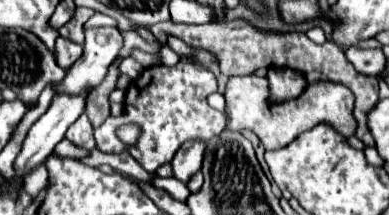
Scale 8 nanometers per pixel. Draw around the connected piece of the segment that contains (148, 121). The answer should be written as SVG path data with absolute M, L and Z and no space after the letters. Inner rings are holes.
M184 57L174 67L164 65L152 65L146 67L126 89L124 95L124 111L120 117L108 117L96 131L96 149L102 153L120 153L124 149L130 151L130 155L148 171L156 173L156 169L164 163L170 163L174 153L184 141L190 139L202 139L208 141L210 137L216 137L226 127L226 117L220 111L214 111L206 97L210 93L216 93L218 83L212 71L208 71L198 59ZM126 123L136 123L142 127L142 137L136 147L126 147L116 137L116 129Z

